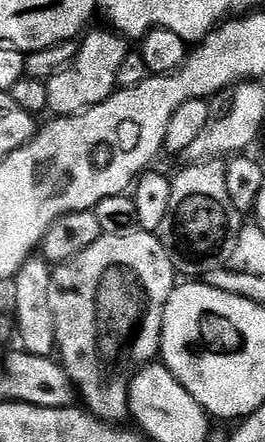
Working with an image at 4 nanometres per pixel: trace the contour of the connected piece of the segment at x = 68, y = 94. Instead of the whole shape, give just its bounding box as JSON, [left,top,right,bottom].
[47,31,129,117]

